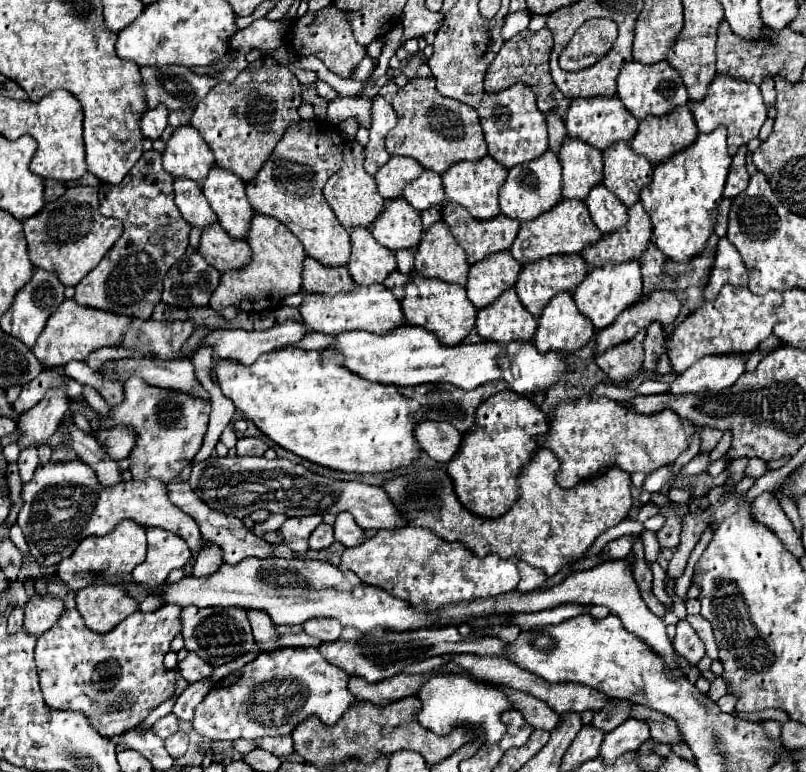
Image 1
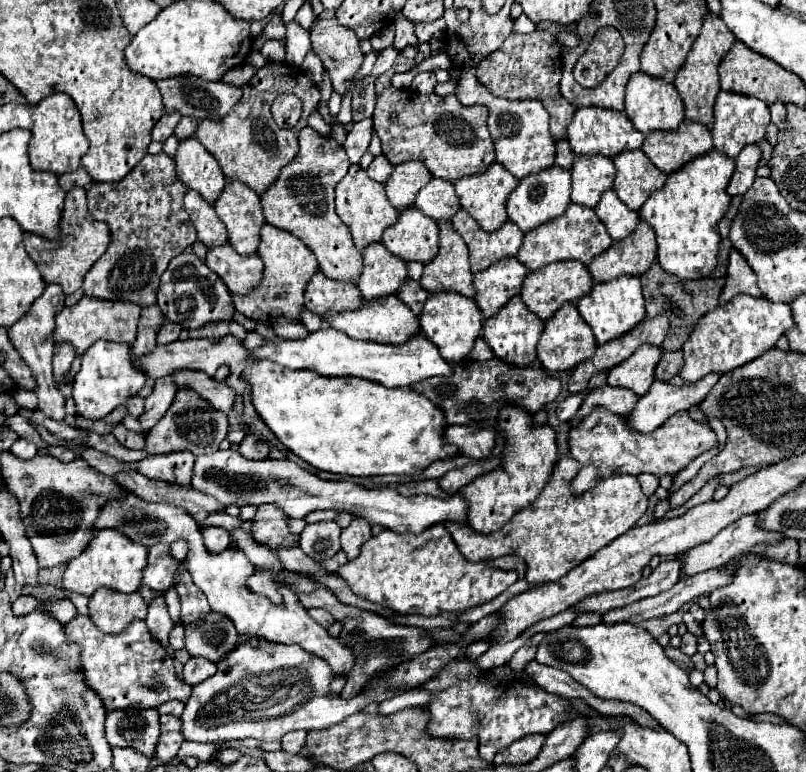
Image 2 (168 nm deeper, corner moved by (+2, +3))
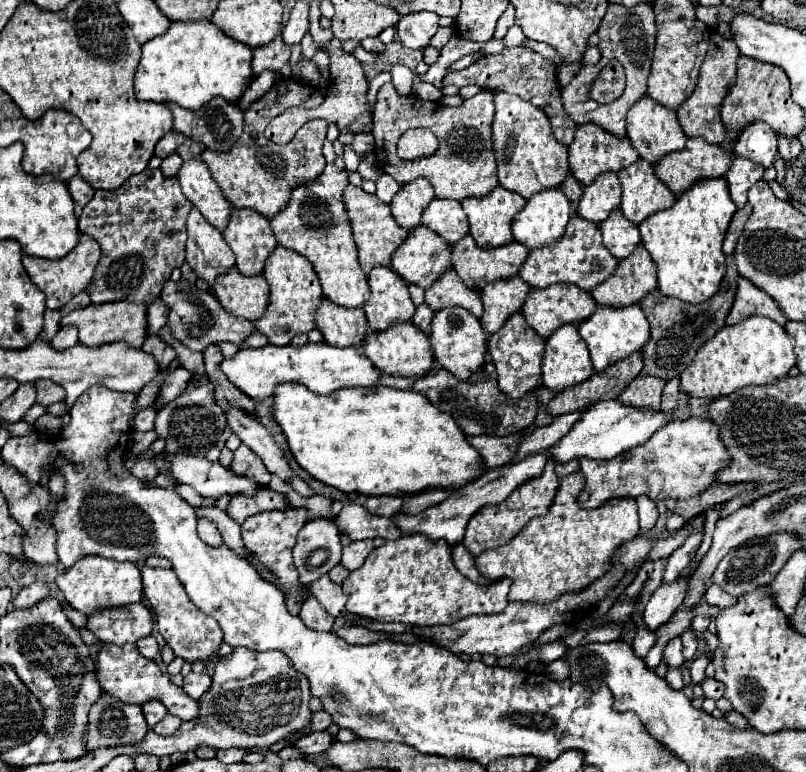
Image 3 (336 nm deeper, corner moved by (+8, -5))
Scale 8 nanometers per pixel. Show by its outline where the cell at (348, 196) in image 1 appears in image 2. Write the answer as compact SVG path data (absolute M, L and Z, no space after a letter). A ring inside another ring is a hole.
M350 165L350 171L336 187L336 213L340 219L348 225L354 245L362 251L370 243L378 243L382 239L382 233L386 231L386 225L394 225L398 221L398 211L390 205L384 185L378 181L372 181L366 171L360 169L360 165Z

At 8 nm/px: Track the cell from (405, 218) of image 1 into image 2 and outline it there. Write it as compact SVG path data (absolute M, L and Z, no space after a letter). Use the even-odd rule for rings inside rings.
M408 207L400 211L398 223L384 231L382 243L392 255L406 263L418 261L426 265L438 255L438 235L440 229L434 219L426 217L416 207Z

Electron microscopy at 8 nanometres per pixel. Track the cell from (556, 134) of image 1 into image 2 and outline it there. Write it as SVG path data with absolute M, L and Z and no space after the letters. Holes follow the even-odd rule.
M556 141L556 165L570 171L572 163L574 163L574 153L572 153L568 141Z

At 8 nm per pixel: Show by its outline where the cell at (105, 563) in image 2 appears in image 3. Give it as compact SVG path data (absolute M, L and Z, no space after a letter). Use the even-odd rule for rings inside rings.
M86 555L78 559L70 569L56 577L56 585L64 593L68 605L82 611L84 615L92 615L94 611L106 607L138 603L142 597L142 575L138 565L130 561L120 563L116 559L106 559L100 555Z

